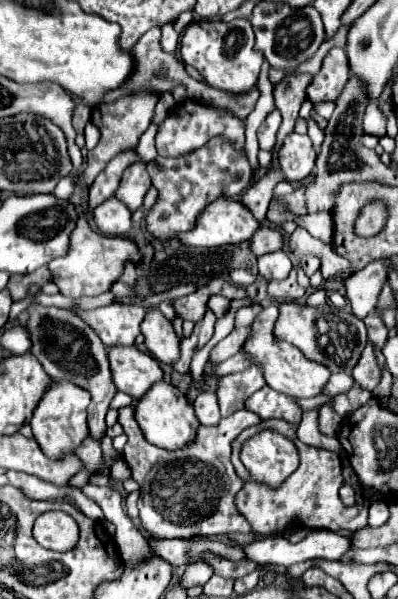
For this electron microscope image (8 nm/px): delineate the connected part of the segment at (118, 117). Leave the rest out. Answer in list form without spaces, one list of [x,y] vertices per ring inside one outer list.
[[[144,91],[144,93],[138,93],[138,95],[122,97],[116,103],[102,103],[102,105],[98,105],[98,107],[92,109],[92,123],[98,125],[98,121],[100,121],[98,129],[100,129],[102,137],[100,137],[100,143],[92,151],[88,151],[86,169],[84,169],[84,173],[74,175],[74,185],[88,189],[94,183],[96,175],[106,169],[106,165],[108,165],[110,159],[114,159],[122,151],[136,149],[140,135],[148,129],[152,117],[154,117],[156,101],[158,101],[158,95],[154,95],[150,91]]]

